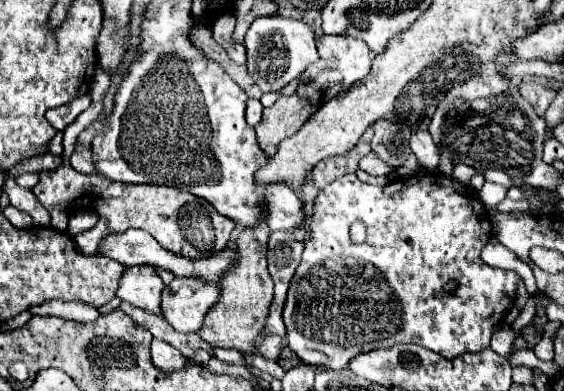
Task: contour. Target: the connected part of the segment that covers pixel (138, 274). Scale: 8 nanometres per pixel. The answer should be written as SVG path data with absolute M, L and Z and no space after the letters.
M134 265L124 269L120 277L120 285L116 289L116 297L136 307L142 307L146 311L152 311L154 315L160 315L162 289L164 289L164 283L156 273L156 267Z

